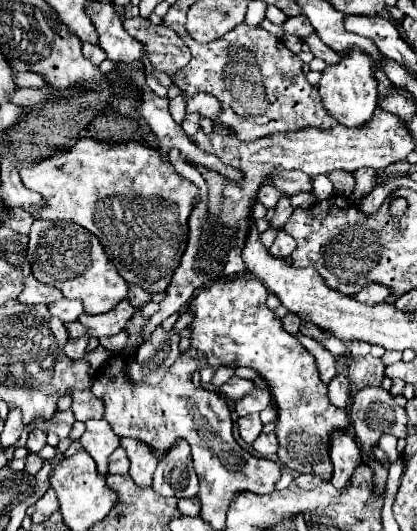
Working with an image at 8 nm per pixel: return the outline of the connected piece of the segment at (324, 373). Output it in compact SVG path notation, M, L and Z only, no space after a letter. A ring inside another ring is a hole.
M298 333L296 337L298 337L301 344L315 357L320 379L328 385L337 374L335 358L314 339L302 333Z

